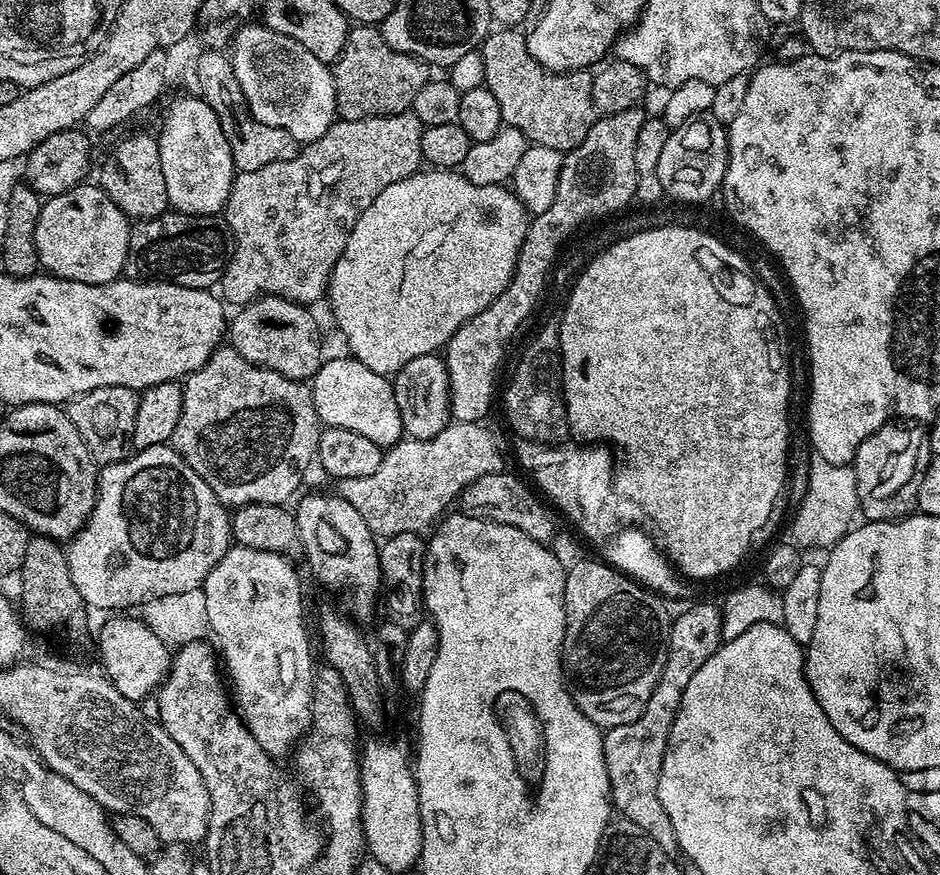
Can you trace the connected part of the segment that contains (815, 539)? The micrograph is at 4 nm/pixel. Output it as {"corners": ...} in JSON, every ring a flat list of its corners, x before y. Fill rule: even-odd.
{"corners":[[813,455,812,465,806,468,808,485,799,497,800,509,792,520,791,543,797,549,824,548,831,549,832,545,846,535,857,519,860,499,856,489,856,469,847,464,826,462,822,457]]}

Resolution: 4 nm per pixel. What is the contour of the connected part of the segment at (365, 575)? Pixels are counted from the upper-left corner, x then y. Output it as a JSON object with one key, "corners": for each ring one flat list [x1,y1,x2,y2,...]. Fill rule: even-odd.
{"corners":[[312,492,309,496,303,496,299,497,299,500,301,499,300,508,295,513,299,547,301,549,304,547,305,558,313,564,313,574,328,587,337,588,344,595,345,606,343,605,343,607,357,621,365,622,364,620,368,620,372,616,372,604,368,601,368,588,377,587,379,589,382,584,377,537,370,530,370,526,366,526,366,518,362,518,362,514,358,514,358,510,354,510,354,506,350,506,350,502,346,502,346,498,333,493,331,496,328,492]]}

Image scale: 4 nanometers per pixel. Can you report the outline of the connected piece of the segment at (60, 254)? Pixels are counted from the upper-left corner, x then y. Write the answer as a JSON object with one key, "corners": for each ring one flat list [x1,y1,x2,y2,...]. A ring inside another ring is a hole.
{"corners":[[81,182,57,196,47,197,40,205,38,226,34,230,36,253,40,268,45,273,60,276,63,280,86,282,87,284,108,284,121,279,126,262,130,218,110,199,99,183]]}

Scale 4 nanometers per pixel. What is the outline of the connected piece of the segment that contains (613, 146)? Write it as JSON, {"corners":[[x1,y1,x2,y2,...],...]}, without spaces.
{"corners":[[637,106,612,116,601,115,590,126,580,145,563,157,554,202,550,202,547,210,531,217,516,269,506,290,502,290,482,314,463,324,444,345,442,355,450,378,453,421,475,424,483,421,483,416,491,410,492,399,498,396,496,375,500,372,504,351,535,310,540,295,545,294,550,273,562,249,569,243,568,235,587,220,611,217,627,209,628,203,633,203,636,194,635,143,646,119,642,109]]}

